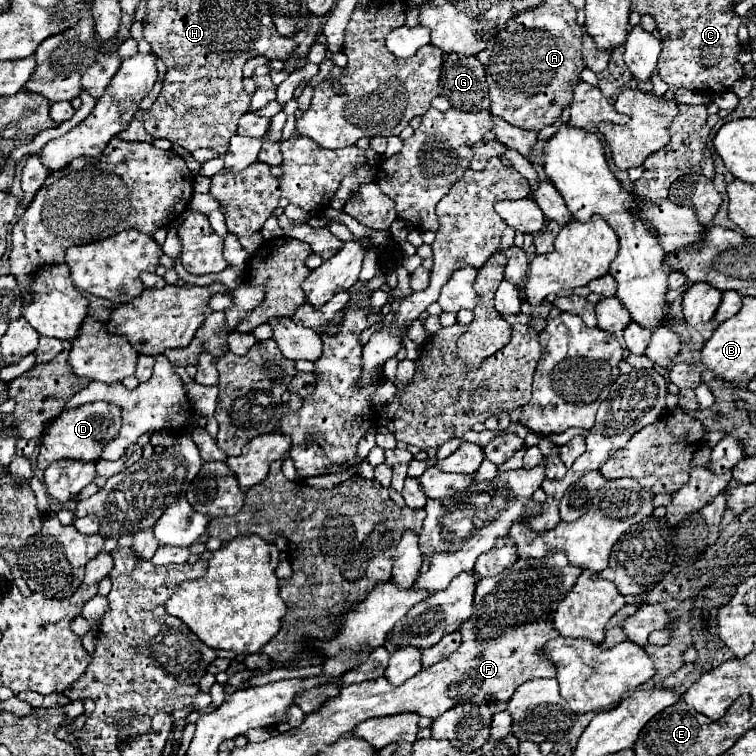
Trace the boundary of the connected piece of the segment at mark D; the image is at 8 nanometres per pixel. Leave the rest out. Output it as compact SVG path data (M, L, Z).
M90 402L72 410L64 410L46 432L46 438L38 446L38 458L36 466L40 470L46 470L52 462L62 458L74 458L74 460L98 460L102 446L112 440L112 436L120 428L120 408L110 402Z

